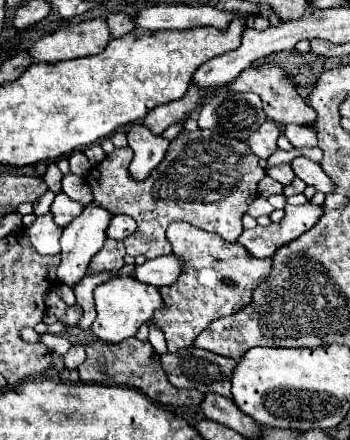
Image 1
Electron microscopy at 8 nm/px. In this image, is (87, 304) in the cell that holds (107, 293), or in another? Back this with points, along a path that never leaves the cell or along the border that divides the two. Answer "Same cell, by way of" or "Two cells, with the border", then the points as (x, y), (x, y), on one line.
Two cells, with the border (89, 331), (90, 326), (96, 319), (95, 289), (115, 277), (132, 276)

